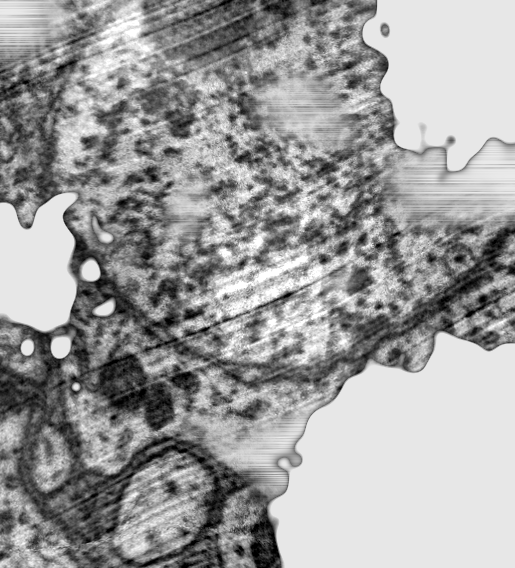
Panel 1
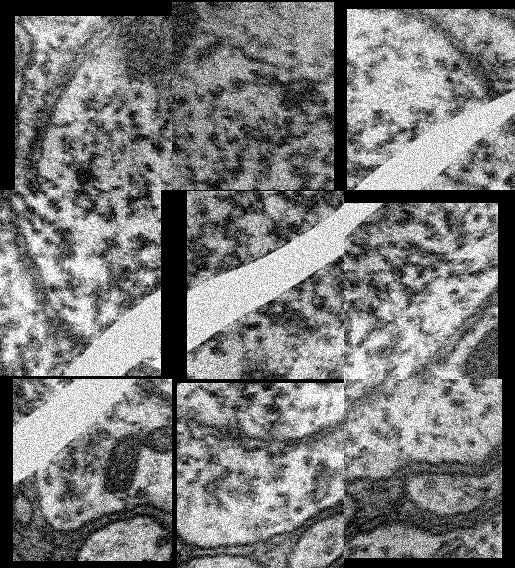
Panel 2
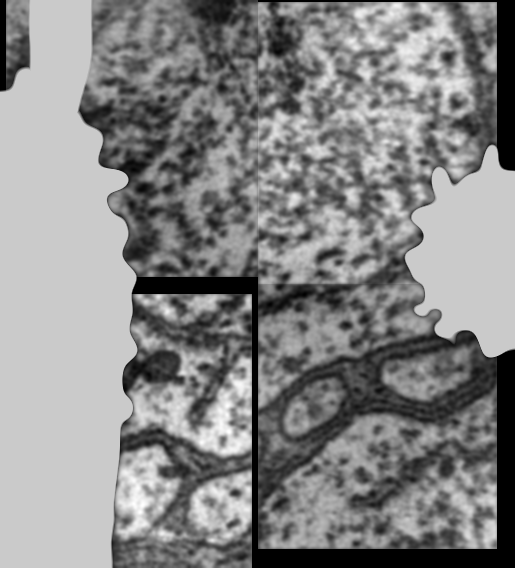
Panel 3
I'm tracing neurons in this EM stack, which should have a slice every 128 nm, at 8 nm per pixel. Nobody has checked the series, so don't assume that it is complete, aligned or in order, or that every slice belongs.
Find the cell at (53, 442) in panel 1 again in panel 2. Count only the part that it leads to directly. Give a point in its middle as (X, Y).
(22, 510)

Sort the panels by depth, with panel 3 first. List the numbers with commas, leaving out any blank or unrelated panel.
3, 2, 1

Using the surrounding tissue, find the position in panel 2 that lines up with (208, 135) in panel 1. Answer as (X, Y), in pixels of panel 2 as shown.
(161, 172)

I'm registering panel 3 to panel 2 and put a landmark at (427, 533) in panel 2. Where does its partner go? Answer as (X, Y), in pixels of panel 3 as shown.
(412, 429)

